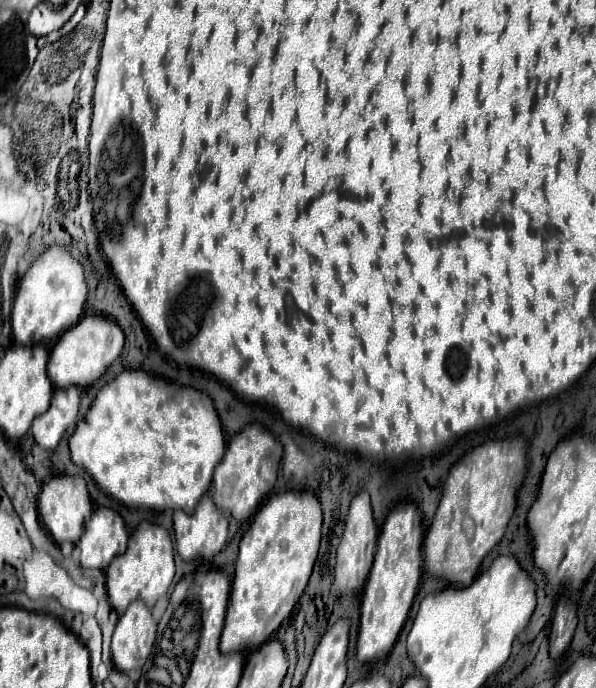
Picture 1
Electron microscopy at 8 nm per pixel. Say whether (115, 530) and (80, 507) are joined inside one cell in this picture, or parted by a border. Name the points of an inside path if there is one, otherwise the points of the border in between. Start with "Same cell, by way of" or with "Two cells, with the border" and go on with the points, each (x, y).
Two cells, with the border (74, 547), (78, 543), (80, 536), (82, 536), (83, 529), (85, 528), (85, 523), (91, 518), (94, 509)

